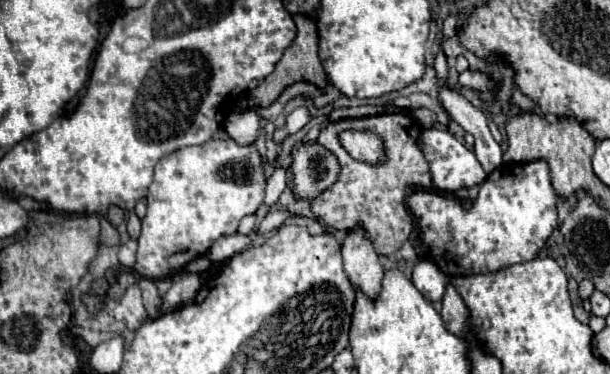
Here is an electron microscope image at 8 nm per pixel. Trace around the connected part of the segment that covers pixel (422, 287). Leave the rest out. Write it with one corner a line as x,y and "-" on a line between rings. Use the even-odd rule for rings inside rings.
422,259
412,273
412,283
428,301
440,301
446,291
448,277
432,263

